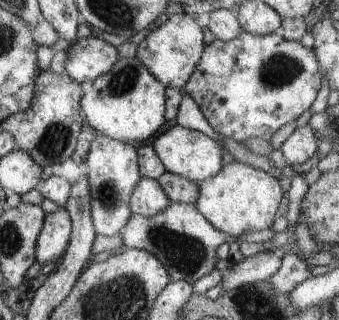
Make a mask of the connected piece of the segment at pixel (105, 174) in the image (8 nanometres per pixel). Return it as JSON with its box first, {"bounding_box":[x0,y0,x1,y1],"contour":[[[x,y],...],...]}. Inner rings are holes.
{"bounding_box":[87,133,143,237],"contour":[[[98,133],[96,139],[91,142],[88,152],[87,177],[90,185],[93,227],[96,236],[111,237],[120,233],[133,215],[129,200],[138,181],[143,177],[137,161],[137,145],[111,139]]]}

